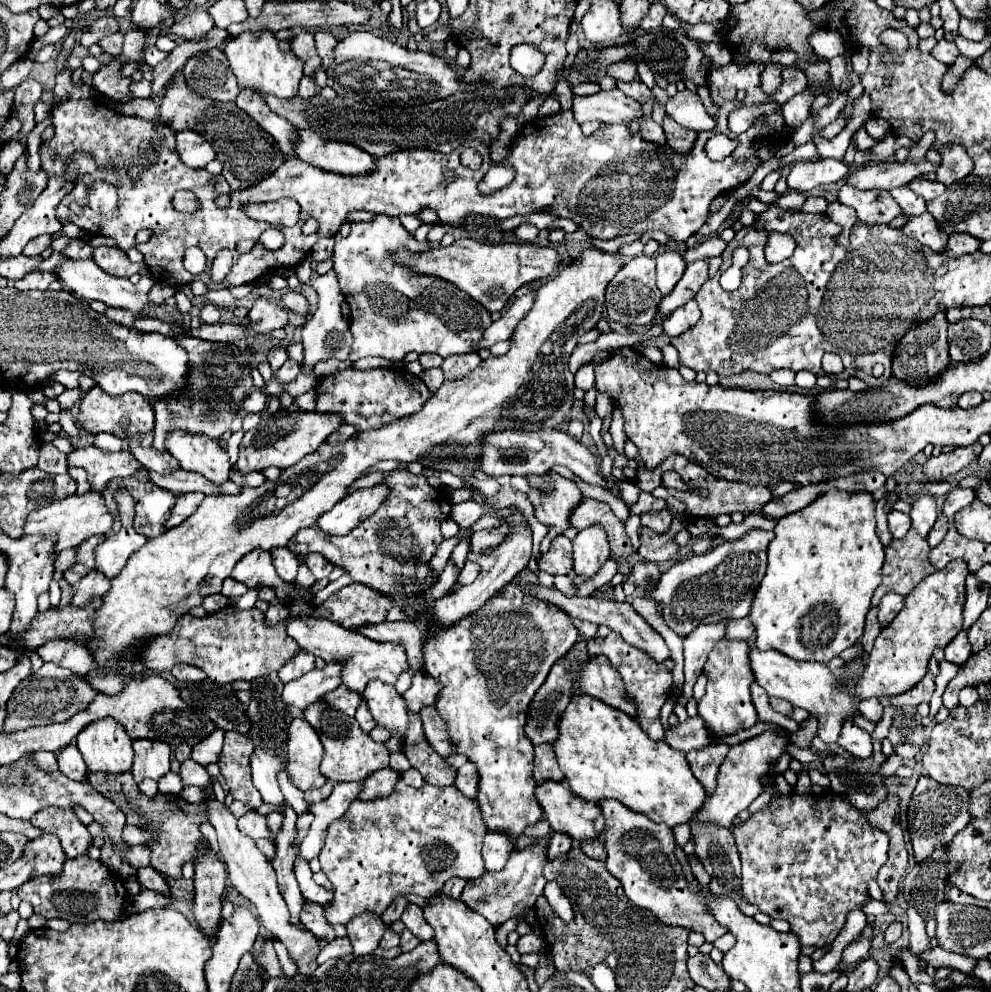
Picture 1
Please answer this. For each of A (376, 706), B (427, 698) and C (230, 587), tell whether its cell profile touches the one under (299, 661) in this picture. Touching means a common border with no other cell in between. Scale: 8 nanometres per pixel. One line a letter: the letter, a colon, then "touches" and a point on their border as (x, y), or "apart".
A: apart
B: apart
C: apart

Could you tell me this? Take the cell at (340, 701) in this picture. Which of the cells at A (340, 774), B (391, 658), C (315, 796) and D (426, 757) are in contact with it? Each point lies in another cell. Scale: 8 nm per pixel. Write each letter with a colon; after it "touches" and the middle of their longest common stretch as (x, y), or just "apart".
A: touches (336, 709)
B: touches (350, 689)
C: apart
D: apart

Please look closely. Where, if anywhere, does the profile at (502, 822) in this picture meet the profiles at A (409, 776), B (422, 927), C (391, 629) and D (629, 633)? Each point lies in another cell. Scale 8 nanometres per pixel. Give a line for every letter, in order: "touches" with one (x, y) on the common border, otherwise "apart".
A: apart
B: apart
C: touches (422, 647)
D: touches (546, 601)

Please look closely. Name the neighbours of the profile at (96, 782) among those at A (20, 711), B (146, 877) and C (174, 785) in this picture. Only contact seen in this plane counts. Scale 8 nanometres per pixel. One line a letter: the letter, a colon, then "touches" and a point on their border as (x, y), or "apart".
A: apart
B: touches (160, 874)
C: touches (168, 793)

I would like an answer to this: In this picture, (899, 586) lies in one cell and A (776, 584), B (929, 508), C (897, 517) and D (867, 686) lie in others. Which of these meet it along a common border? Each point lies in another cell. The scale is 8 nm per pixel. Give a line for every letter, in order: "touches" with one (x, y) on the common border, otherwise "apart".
A: touches (881, 577)
B: touches (918, 533)
C: touches (903, 536)
D: touches (919, 582)

